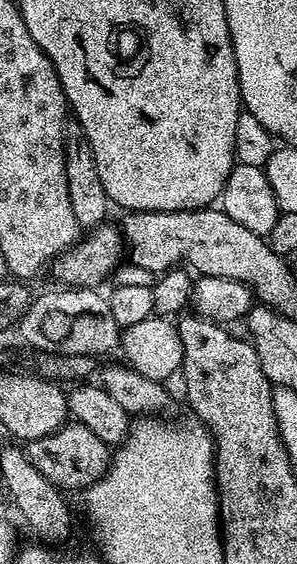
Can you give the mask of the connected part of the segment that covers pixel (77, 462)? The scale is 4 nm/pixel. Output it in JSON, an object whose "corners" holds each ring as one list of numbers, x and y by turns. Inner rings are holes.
{"corners":[[68,421,56,433,48,433,48,437,29,440,24,450,32,465,36,465,36,469,40,469,40,473,44,473,44,477,48,477,48,481,63,493,81,492,106,476,112,454,111,448,100,437,75,421]]}

